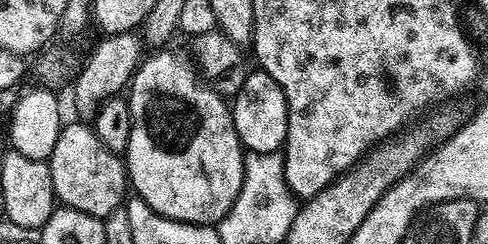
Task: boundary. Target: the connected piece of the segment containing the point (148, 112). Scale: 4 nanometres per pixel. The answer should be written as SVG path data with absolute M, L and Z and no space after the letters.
M144 67L137 68L126 97L132 116L126 177L131 188L132 185L136 188L133 189L135 196L141 197L156 213L191 225L215 226L227 215L239 195L246 153L232 122L229 102L213 88L193 77L186 78L173 93L168 93L166 86L148 77Z

